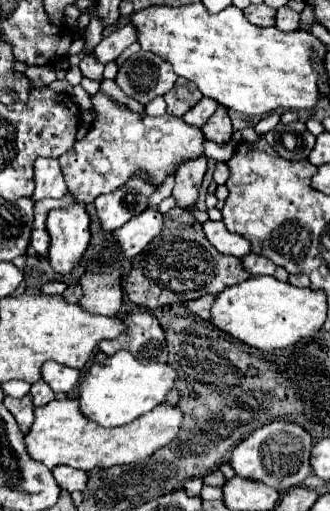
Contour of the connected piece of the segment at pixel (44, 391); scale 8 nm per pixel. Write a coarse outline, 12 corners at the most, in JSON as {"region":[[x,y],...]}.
{"region":[[45,382],[31,384],[35,406],[45,406],[55,398]]}

